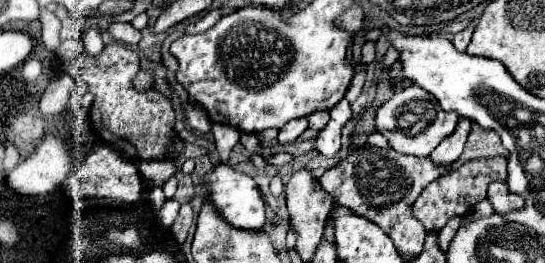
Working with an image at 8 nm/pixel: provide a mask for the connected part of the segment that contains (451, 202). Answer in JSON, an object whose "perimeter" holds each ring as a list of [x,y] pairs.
{"perimeter":[[[507,157],[493,159],[475,159],[459,169],[449,171],[447,175],[435,179],[425,191],[417,197],[413,205],[413,215],[425,225],[427,231],[441,231],[451,217],[465,217],[471,209],[487,197],[487,187],[493,181],[501,181],[507,177]]]}

